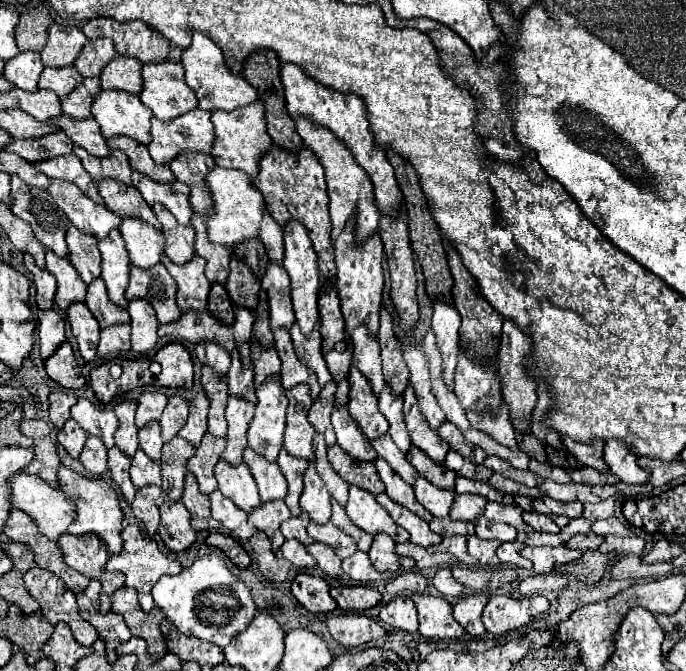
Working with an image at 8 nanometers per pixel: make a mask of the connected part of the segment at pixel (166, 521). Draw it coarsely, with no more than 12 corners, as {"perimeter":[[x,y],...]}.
{"perimeter":[[182,502],[160,508],[158,534],[172,552],[194,544]]}

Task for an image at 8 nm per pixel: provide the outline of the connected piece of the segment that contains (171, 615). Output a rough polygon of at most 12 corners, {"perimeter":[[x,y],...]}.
{"perimeter":[[218,554],[152,598],[186,636],[226,646],[256,614]]}

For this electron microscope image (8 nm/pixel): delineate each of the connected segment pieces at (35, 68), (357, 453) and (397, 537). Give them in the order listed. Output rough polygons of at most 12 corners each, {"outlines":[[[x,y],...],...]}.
{"outlines":[[[38,52],[6,62],[4,78],[34,92],[44,70]],[[346,408],[332,410],[338,446],[360,462],[378,454]],[[350,486],[346,514],[372,536],[408,540],[376,498]]]}

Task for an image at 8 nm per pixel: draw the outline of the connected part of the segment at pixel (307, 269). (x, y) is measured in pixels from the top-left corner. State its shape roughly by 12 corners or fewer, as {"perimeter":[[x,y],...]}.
{"perimeter":[[300,222],[284,228],[284,268],[296,324],[318,324],[316,252]]}

